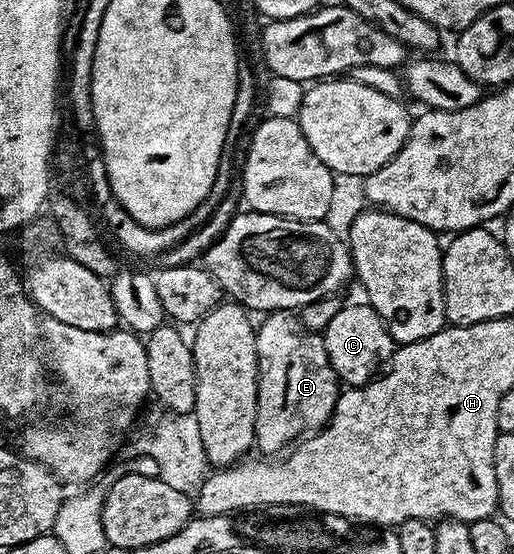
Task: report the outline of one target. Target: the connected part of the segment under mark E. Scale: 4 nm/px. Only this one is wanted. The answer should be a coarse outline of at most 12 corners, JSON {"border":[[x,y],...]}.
{"border":[[294,311],[255,333],[255,448],[328,424],[341,381]]}

